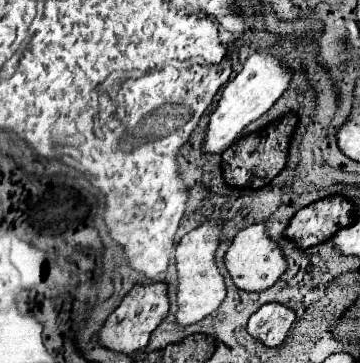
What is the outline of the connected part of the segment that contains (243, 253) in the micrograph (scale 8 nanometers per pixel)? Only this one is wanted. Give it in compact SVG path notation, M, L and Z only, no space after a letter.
M249 225L247 229L239 231L235 239L231 241L227 253L225 253L225 269L229 271L233 283L241 291L265 291L269 289L285 271L285 257L275 241L271 241L265 235L265 227Z

